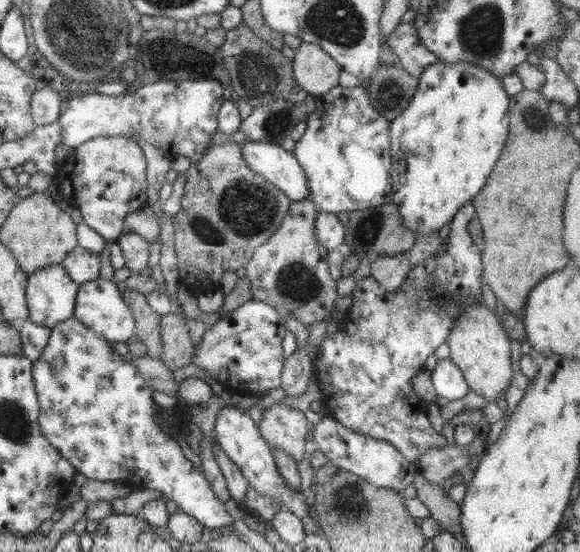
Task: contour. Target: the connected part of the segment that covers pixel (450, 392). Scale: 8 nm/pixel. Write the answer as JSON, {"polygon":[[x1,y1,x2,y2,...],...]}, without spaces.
{"polygon":[[439,359,432,370,432,383,439,398,449,404,457,403,469,392,461,369,450,359]]}

